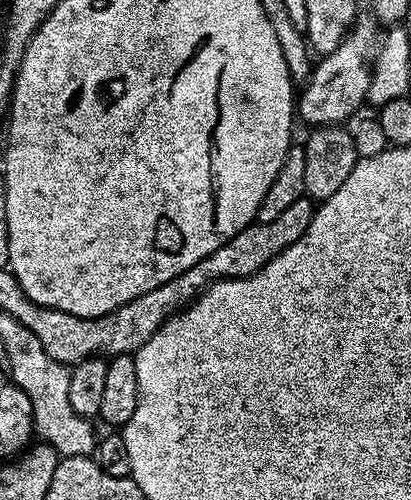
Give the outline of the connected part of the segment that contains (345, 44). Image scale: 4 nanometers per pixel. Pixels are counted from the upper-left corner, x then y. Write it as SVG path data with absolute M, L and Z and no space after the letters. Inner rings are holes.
M360 17L352 25L343 42L331 54L324 54L314 63L311 76L297 98L297 114L308 122L308 127L333 126L356 117L373 83L373 55L381 38L381 30L374 17Z

